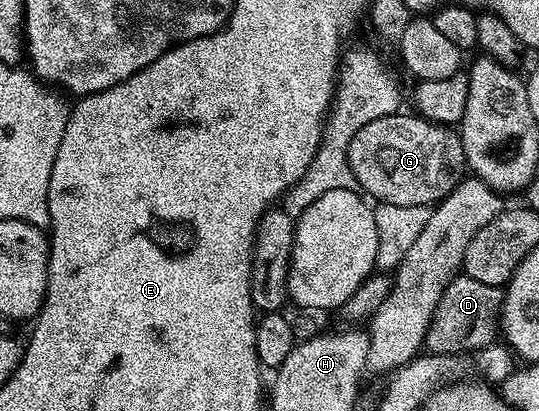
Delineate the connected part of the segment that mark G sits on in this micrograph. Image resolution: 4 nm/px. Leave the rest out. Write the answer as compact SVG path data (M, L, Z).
M410 113L381 116L381 120L369 120L364 126L358 127L353 141L346 143L347 155L358 189L372 199L375 197L376 203L431 208L445 196L449 196L449 192L453 192L453 188L463 181L467 170L467 157L458 133L452 127L428 122L418 113Z

